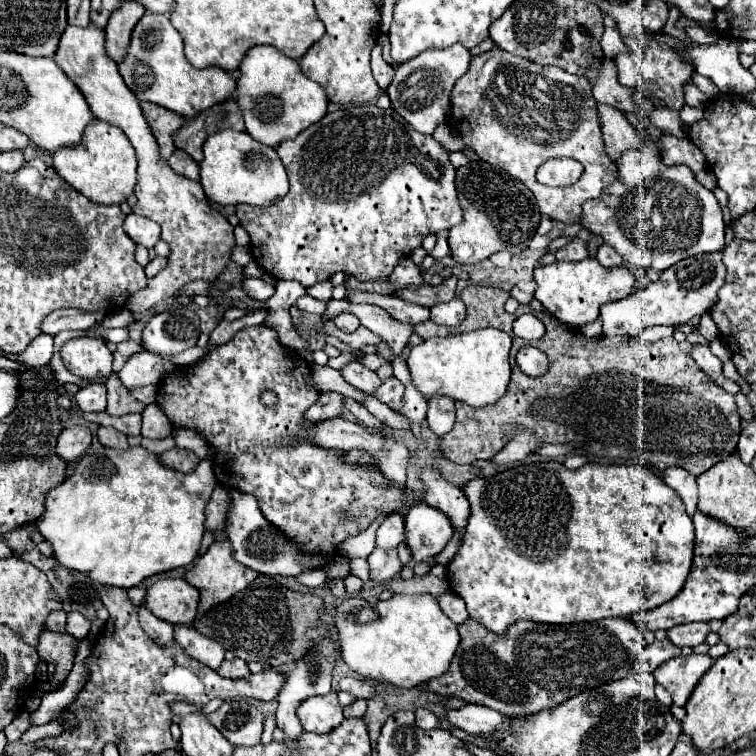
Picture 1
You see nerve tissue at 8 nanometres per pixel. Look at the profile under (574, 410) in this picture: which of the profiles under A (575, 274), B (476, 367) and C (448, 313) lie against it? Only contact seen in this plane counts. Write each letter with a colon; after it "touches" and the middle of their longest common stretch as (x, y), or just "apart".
A: touches (559, 320)
B: touches (473, 330)
C: touches (459, 322)

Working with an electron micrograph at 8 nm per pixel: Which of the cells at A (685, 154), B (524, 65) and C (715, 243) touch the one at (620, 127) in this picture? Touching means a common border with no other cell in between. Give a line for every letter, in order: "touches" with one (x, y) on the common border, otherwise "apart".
A: apart
B: touches (602, 135)
C: touches (631, 148)

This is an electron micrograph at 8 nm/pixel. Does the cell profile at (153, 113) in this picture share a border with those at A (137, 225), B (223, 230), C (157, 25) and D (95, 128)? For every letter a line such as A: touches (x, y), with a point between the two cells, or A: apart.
A: apart
B: touches (152, 131)
C: touches (165, 107)
D: apart

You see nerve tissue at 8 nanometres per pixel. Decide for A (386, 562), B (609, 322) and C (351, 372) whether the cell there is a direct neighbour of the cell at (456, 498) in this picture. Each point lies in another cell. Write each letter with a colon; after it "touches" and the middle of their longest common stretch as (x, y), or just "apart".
A: apart
B: apart
C: apart

